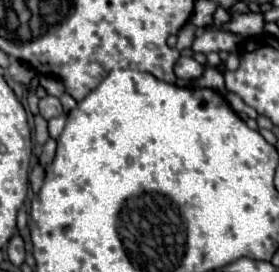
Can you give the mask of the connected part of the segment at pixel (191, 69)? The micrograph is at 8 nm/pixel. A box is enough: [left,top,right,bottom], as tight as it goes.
[174,57,202,81]

